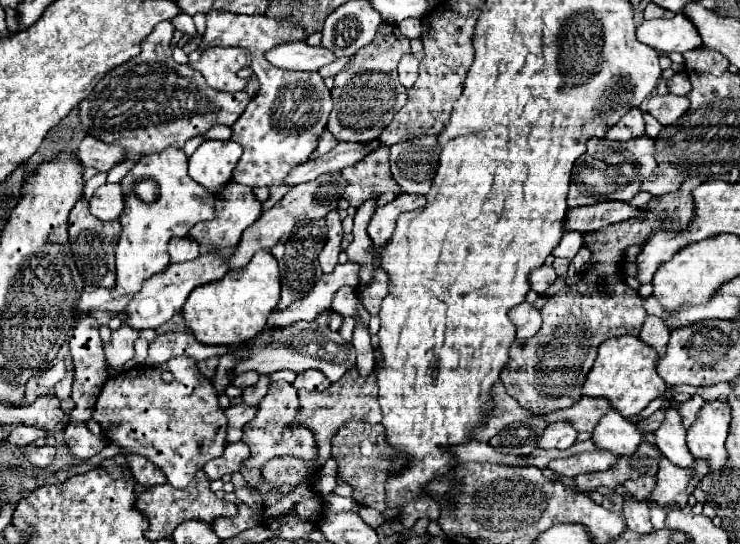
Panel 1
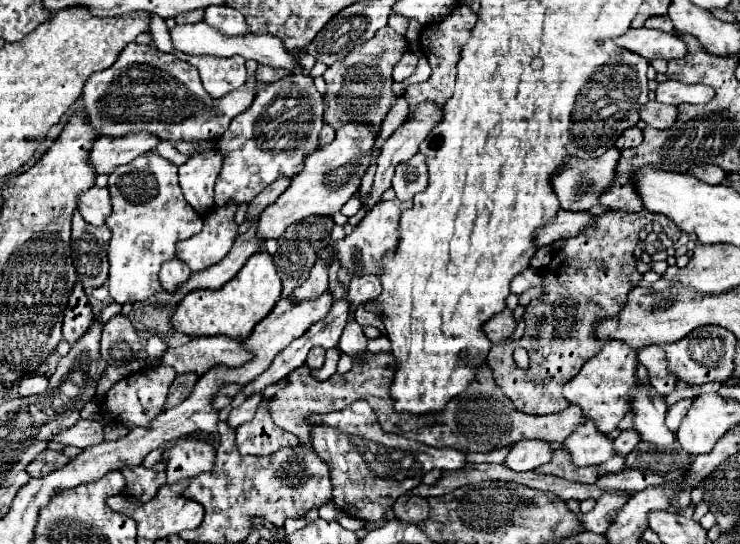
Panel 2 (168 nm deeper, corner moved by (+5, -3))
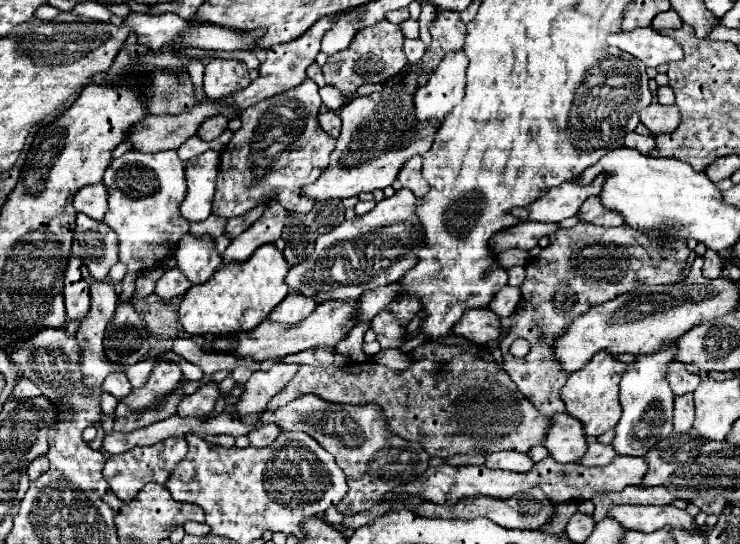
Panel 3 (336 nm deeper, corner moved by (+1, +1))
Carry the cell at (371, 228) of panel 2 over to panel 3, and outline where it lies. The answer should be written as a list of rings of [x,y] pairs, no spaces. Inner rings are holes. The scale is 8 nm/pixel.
[[[402,188],[392,198],[384,198],[376,208],[360,218],[344,220],[328,234],[318,236],[314,252],[298,266],[292,266],[286,274],[286,286],[290,292],[302,292],[302,296],[314,296],[314,300],[334,300],[336,286],[360,286],[374,290],[378,286],[396,282],[418,262],[418,248],[424,244],[422,224],[414,212],[418,200],[410,190]]]

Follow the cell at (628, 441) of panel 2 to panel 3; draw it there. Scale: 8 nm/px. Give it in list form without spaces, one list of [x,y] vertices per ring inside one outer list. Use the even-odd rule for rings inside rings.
[[[592,442],[588,444],[586,456],[582,456],[582,460],[576,460],[576,462],[582,462],[584,466],[604,466],[604,464],[610,464],[614,458],[616,458],[616,452],[614,448],[610,448],[610,444]]]

